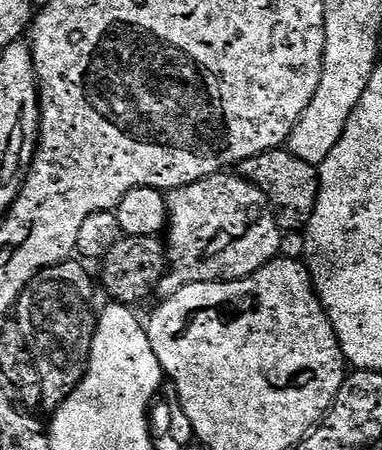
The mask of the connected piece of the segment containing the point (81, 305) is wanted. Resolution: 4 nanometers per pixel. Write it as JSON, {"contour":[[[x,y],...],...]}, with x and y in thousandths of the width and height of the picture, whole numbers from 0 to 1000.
{"contour":[[[173,578],[149,584],[147,591],[120,591],[63,640],[45,673],[45,713],[81,760],[97,800],[97,818],[107,818],[113,893],[123,898],[128,893],[152,898],[170,891],[207,860],[217,838],[228,833],[228,811],[238,798],[238,776],[243,773],[254,689],[238,682],[238,651],[246,649],[249,636],[238,629],[236,604],[215,589],[225,591],[207,578]]]}

